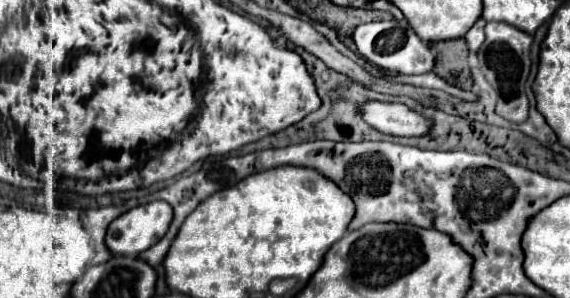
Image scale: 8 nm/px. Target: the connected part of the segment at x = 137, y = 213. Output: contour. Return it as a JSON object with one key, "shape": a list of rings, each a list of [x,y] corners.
{"shape":[[[166,202],[136,206],[108,226],[106,246],[114,256],[138,256],[166,234],[170,222],[172,208]]]}

